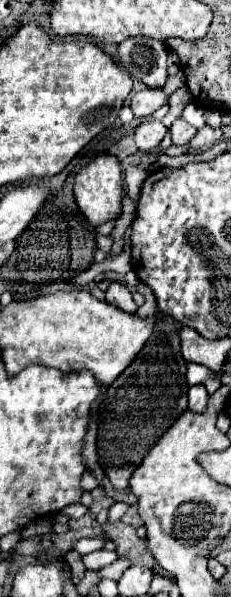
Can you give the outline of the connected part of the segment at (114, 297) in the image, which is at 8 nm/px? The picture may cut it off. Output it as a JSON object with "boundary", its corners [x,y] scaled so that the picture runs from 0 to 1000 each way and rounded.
{"boundary":[[[506,471],[481,474],[481,481],[463,484],[463,508],[472,511],[498,511],[550,524],[584,524],[593,521],[593,511],[567,497],[567,487],[541,481],[541,477],[515,477]]]}

